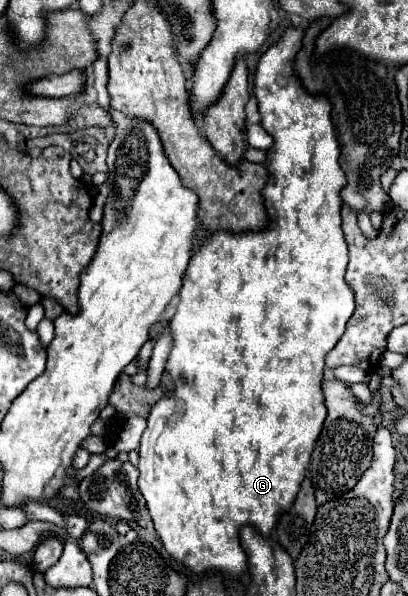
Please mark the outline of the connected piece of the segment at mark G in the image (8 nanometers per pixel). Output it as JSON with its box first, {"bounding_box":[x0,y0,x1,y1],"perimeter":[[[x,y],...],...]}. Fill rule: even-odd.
{"bounding_box":[138,26,354,574],"perimeter":[[[290,26],[282,34],[282,38],[270,46],[258,60],[256,66],[256,80],[254,80],[254,96],[258,100],[260,110],[260,124],[262,128],[274,138],[274,144],[268,148],[268,172],[270,184],[262,190],[262,198],[268,212],[268,226],[262,232],[246,232],[246,236],[230,236],[230,232],[218,232],[218,236],[206,236],[202,246],[192,254],[190,264],[184,272],[184,284],[180,288],[180,302],[176,306],[176,314],[168,320],[168,328],[172,334],[172,350],[166,360],[166,372],[174,382],[174,390],[170,396],[162,396],[150,410],[148,428],[140,440],[140,478],[138,486],[148,504],[150,516],[154,520],[156,532],[166,548],[166,552],[188,570],[200,574],[204,570],[220,570],[228,574],[242,574],[246,572],[246,554],[240,546],[238,532],[242,526],[252,524],[260,534],[270,534],[276,526],[278,514],[288,510],[300,490],[304,480],[310,454],[314,450],[314,442],[322,430],[322,420],[326,418],[327,409],[322,396],[322,370],[326,354],[336,346],[340,336],[344,334],[344,326],[348,318],[354,314],[354,292],[344,280],[346,264],[348,264],[348,246],[344,240],[344,232],[340,228],[340,208],[342,208],[342,184],[346,184],[346,176],[342,176],[342,168],[338,168],[338,140],[330,120],[330,102],[324,96],[312,96],[306,88],[298,82],[294,74],[294,56],[302,46],[304,28]]]}

